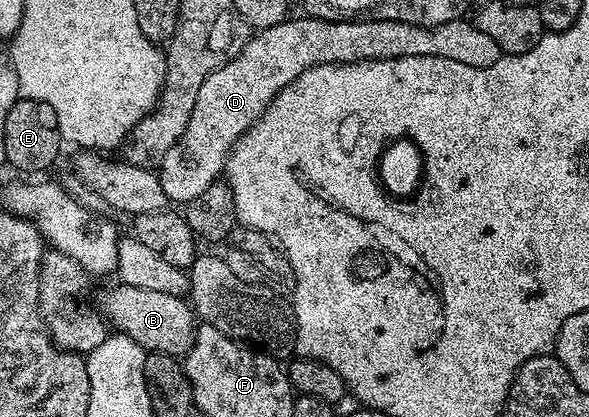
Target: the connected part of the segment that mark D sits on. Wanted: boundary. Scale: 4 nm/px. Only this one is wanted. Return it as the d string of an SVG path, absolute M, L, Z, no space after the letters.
M289 16L274 24L274 28L255 31L242 52L234 56L234 60L222 64L218 72L210 72L210 76L202 80L202 88L198 88L198 100L194 100L194 112L190 112L190 124L186 124L186 132L182 132L174 148L170 148L170 152L166 152L158 164L162 192L166 192L169 203L187 204L204 189L210 188L210 184L225 173L228 153L239 138L262 117L274 96L278 96L286 84L298 80L298 76L302 76L302 72L311 66L321 66L327 62L369 62L402 56L442 56L446 60L458 60L458 64L470 64L470 68L490 68L490 64L502 56L498 44L494 44L492 37L486 36L486 32L482 32L482 28L478 28L472 20L447 22L441 26L415 26L394 20L331 22L325 18L303 17Z

